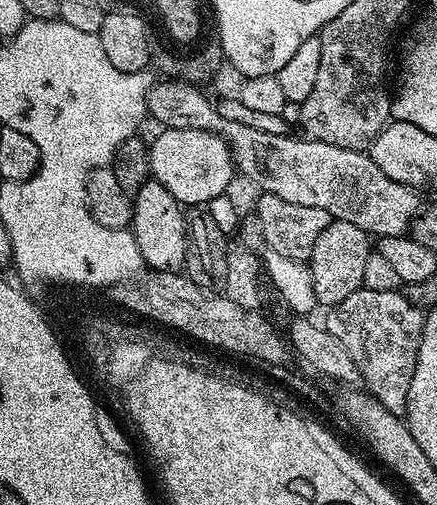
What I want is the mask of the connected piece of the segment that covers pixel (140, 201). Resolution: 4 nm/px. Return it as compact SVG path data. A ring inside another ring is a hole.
M148 180L144 186L133 195L133 205L131 207L131 225L130 233L134 234L137 240L137 248L141 248L141 256L144 263L151 270L173 270L182 271L187 264L187 223L188 219L183 218L185 213L184 207L173 196L173 192L169 192L169 188L165 188L165 184L154 180Z

